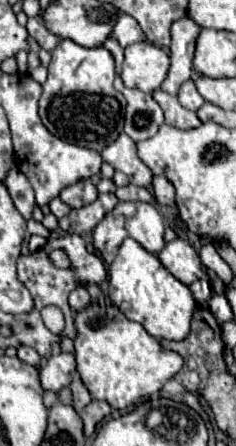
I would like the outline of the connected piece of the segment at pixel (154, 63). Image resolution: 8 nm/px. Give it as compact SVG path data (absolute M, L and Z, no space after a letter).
M148 41L128 45L124 51L122 81L126 87L136 87L144 93L152 93L164 81L170 61L168 53Z

